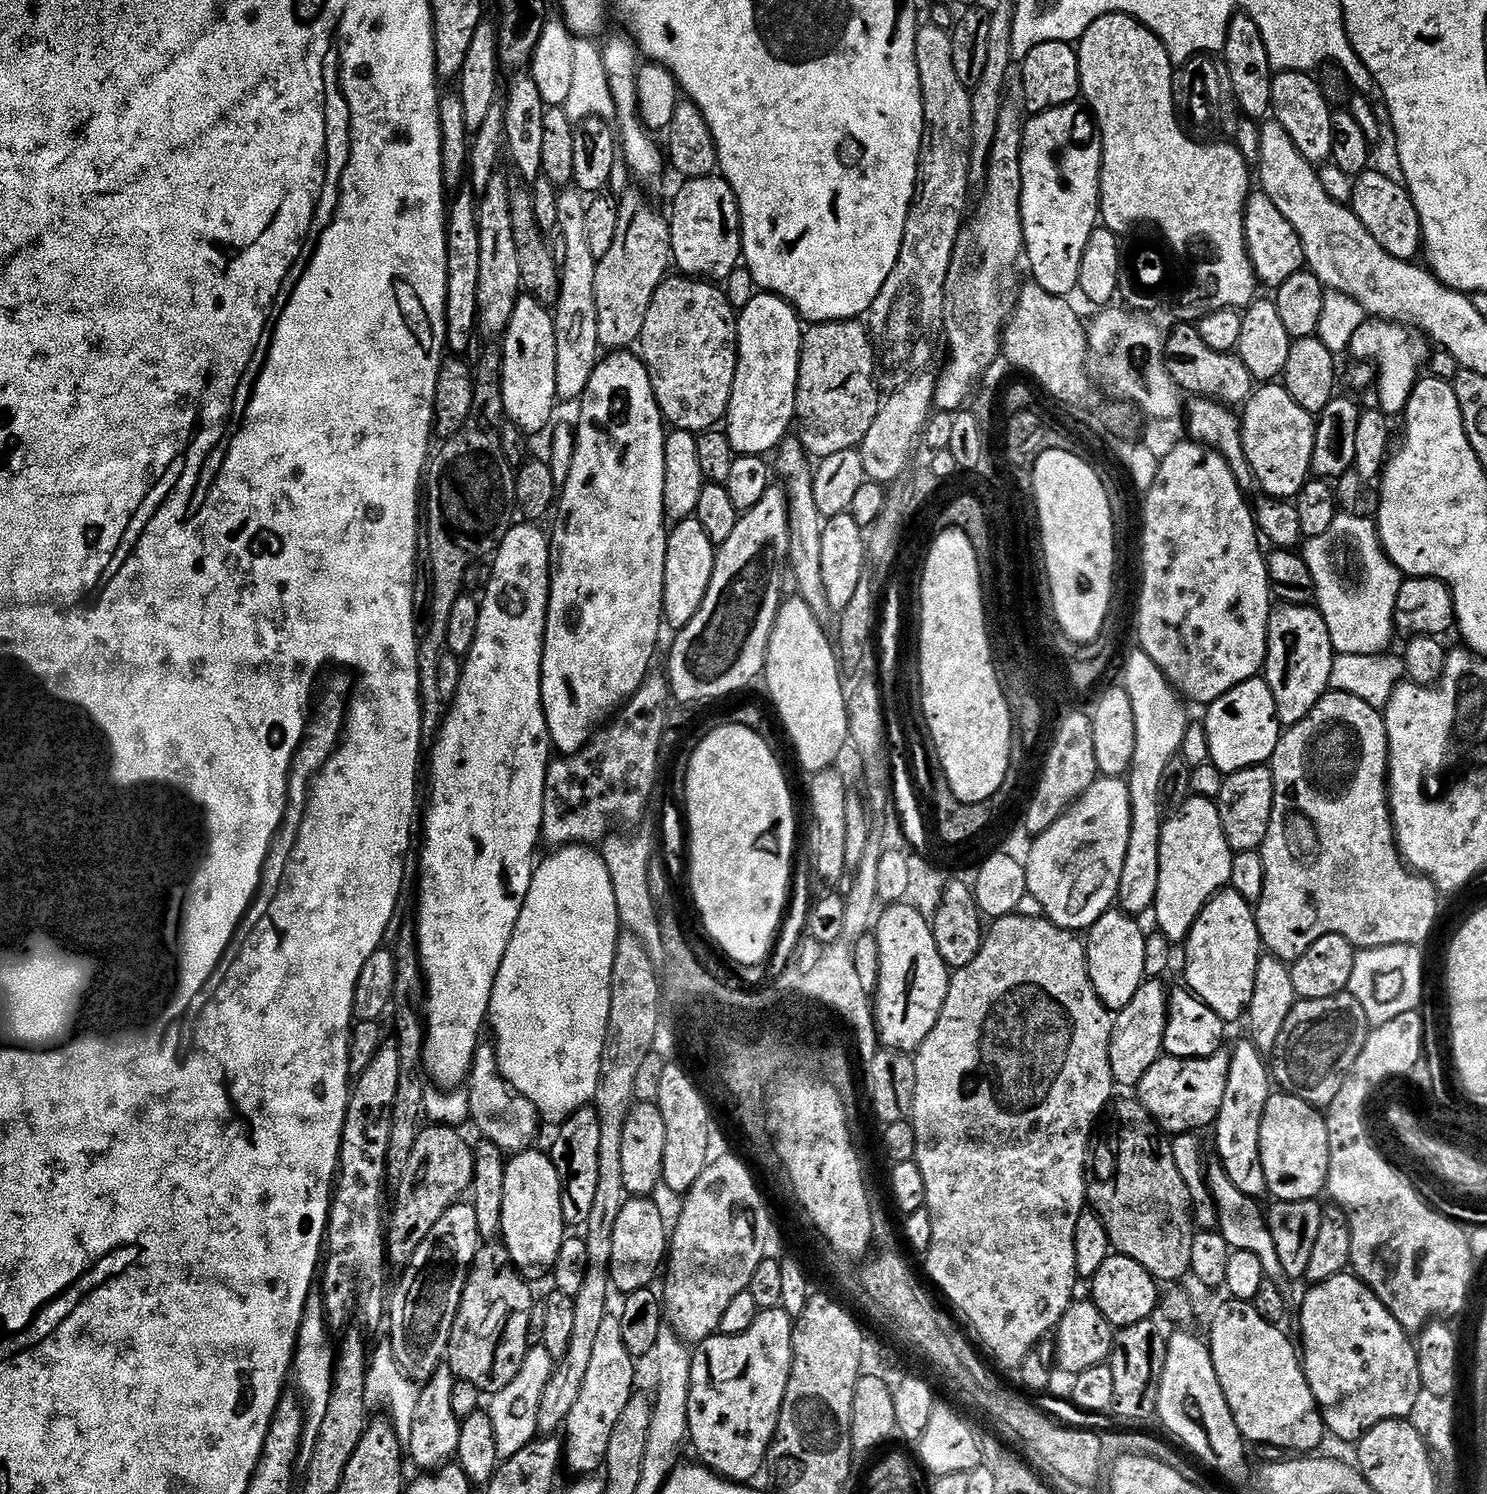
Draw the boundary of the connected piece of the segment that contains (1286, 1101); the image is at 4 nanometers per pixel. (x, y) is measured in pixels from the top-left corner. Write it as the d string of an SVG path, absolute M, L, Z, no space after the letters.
M1271 1093L1259 1132L1260 1163L1270 1196L1286 1182L1304 1182L1308 1174L1328 1174L1329 1138L1325 1117L1304 1097Z

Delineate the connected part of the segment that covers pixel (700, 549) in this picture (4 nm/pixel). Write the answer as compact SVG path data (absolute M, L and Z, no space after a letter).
M695 516L681 519L675 526L667 542L664 614L667 627L669 624L674 632L679 632L691 625L704 600L707 601L707 589L710 587L718 550Z

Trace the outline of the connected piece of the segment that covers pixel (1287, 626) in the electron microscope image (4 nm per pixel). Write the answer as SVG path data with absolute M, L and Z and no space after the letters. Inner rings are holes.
M1311 603L1308 604L1284 604L1275 609L1272 619L1268 621L1268 644L1274 642L1286 642L1290 638L1302 638L1310 636L1310 668L1304 668L1302 656L1286 646L1268 646L1268 659L1266 661L1266 679L1268 685L1272 687L1272 693L1276 698L1276 710L1280 718L1281 725L1291 726L1297 724L1302 718L1310 714L1310 704L1317 704L1318 694L1329 691L1329 684L1314 682L1316 678L1306 678L1306 674L1312 668L1318 668L1318 672L1331 672L1334 659L1334 649L1330 630L1326 626L1324 616L1318 608ZM1309 604L1309 605L1308 605ZM1268 672L1268 673L1267 673Z

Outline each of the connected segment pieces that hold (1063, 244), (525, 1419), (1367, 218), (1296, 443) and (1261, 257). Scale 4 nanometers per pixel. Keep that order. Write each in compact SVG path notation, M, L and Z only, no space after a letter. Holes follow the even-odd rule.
M1071 102L1035 113L1031 117L1033 120L1025 123L1024 147L1020 154L1020 217L1024 223L1026 260L1029 265L1032 263L1035 283L1057 294L1077 291L1086 246L1102 216L1100 172L1104 162L1104 146L1100 132L1095 127L1088 128L1089 113L1081 104Z
M548 1349L529 1351L516 1378L491 1397L488 1413L495 1430L497 1456L501 1461L509 1460L535 1441L539 1433L538 1414L541 1412L542 1398L555 1371L556 1363L554 1364L554 1358Z
M1369 170L1355 177L1350 188L1350 207L1357 218L1372 231L1374 238L1391 256L1411 261L1416 251L1421 251L1425 229L1413 196L1399 179L1384 172ZM1397 180L1397 181L1396 181ZM1356 184L1356 185L1354 185Z
M1268 382L1257 387L1243 405L1242 411L1242 439L1247 467L1252 467L1254 475L1260 479L1263 490L1269 497L1296 498L1303 491L1305 485L1313 475L1312 459L1316 449L1317 421L1313 413L1303 408L1294 399L1292 393L1280 382Z
M1263 190L1253 191L1249 195L1244 209L1244 239L1261 285L1269 284L1272 290L1276 290L1286 282L1286 278L1305 267L1304 244L1300 241L1295 226L1283 216L1275 200Z

